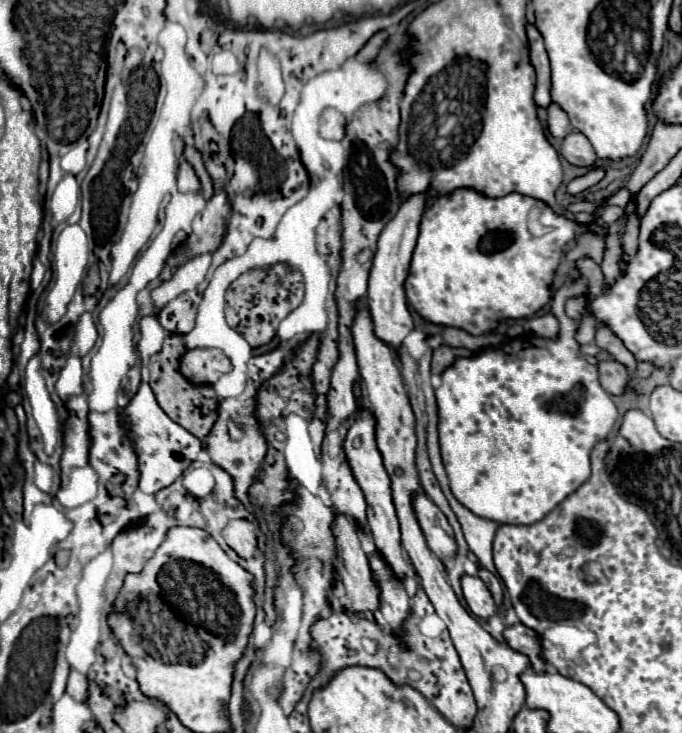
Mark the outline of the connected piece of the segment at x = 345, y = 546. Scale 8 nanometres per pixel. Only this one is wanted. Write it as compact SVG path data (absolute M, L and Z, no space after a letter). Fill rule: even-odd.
M336 515L332 521L332 535L336 539L336 569L342 577L346 595L352 603L352 611L354 613L374 613L376 607L380 607L380 591L376 591L376 583L372 583L372 571L368 567L368 557L360 547L360 539L358 539L358 527L352 519L348 519L346 515Z

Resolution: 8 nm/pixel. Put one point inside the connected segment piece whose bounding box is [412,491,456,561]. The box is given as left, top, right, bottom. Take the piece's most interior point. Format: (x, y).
(439, 535)

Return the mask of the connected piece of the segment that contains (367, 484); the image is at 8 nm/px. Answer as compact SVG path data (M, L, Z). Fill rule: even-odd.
M364 407L358 409L358 417L348 427L344 451L346 451L348 465L352 467L352 475L358 481L358 485L362 487L366 503L368 503L368 523L370 523L370 529L372 529L372 537L376 541L376 549L384 555L384 559L392 567L394 575L398 579L404 579L410 565L408 565L408 557L404 555L404 549L402 549L402 543L400 543L400 525L398 525L394 503L392 503L390 477L388 477L388 473L382 465L380 451L376 447L376 421L374 421L374 417L368 409L364 409ZM356 437L360 437L360 443L356 443Z

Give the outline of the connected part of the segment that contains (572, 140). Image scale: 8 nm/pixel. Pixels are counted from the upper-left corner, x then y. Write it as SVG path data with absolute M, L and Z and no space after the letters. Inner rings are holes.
M574 131L574 133L568 133L564 139L562 139L562 149L560 153L564 155L564 159L568 159L572 165L580 165L580 167L590 167L594 165L594 159L596 159L596 153L590 145L590 141Z

